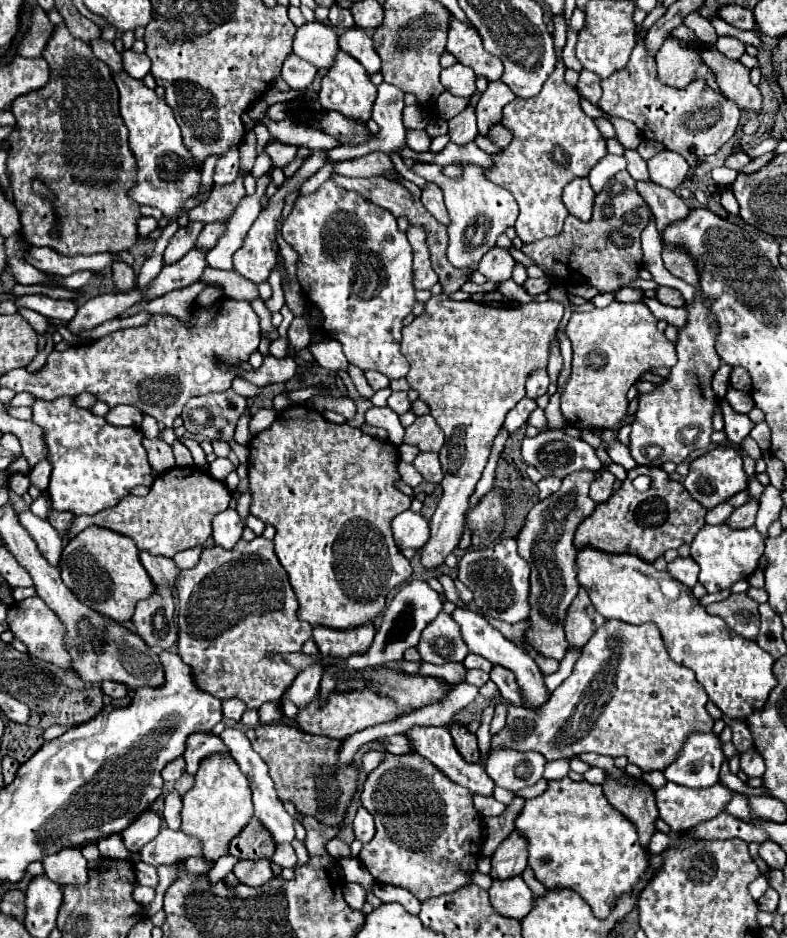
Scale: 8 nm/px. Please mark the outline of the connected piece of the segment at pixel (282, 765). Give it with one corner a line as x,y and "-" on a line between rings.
289,725
257,727
255,735
257,741
253,743
253,749
267,763
279,799
291,801
301,815
311,815
323,825
337,827
345,819
359,785
359,765
351,761
349,765
339,767
341,741
315,735
311,735
311,741
305,741
305,735

